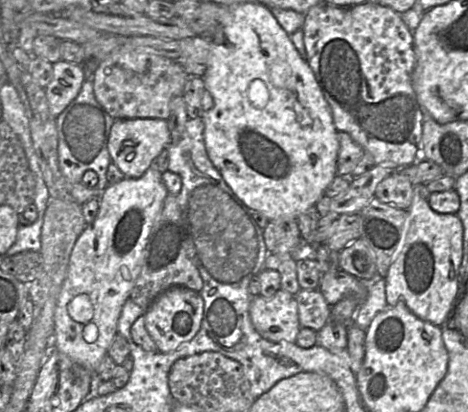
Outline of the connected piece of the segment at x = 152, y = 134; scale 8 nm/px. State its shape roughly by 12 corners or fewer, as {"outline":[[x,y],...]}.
{"outline":[[116,119],[111,162],[139,178],[170,144],[168,122]]}

